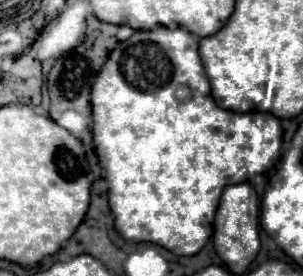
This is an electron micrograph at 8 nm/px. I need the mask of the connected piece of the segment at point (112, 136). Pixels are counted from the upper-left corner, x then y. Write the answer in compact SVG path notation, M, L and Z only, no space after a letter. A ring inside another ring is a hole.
M156 27L150 31L136 31L136 35L128 41L118 43L118 47L110 53L106 65L98 73L94 85L92 85L92 133L94 133L94 145L96 145L96 155L100 159L102 169L106 171L106 181L110 185L108 197L110 197L110 209L114 215L114 225L116 231L126 239L134 243L156 243L164 249L168 249L174 255L196 255L210 239L212 235L212 223L214 215L218 209L218 199L222 191L230 183L246 183L258 173L266 173L268 169L274 167L276 159L280 157L280 145L282 145L282 127L280 121L272 113L234 113L218 107L210 95L210 83L204 77L204 67L198 55L198 37L192 35L190 31L178 27L178 29L168 29L168 27ZM178 85L188 85L192 89L192 99L186 103L178 103L174 97L174 91Z

